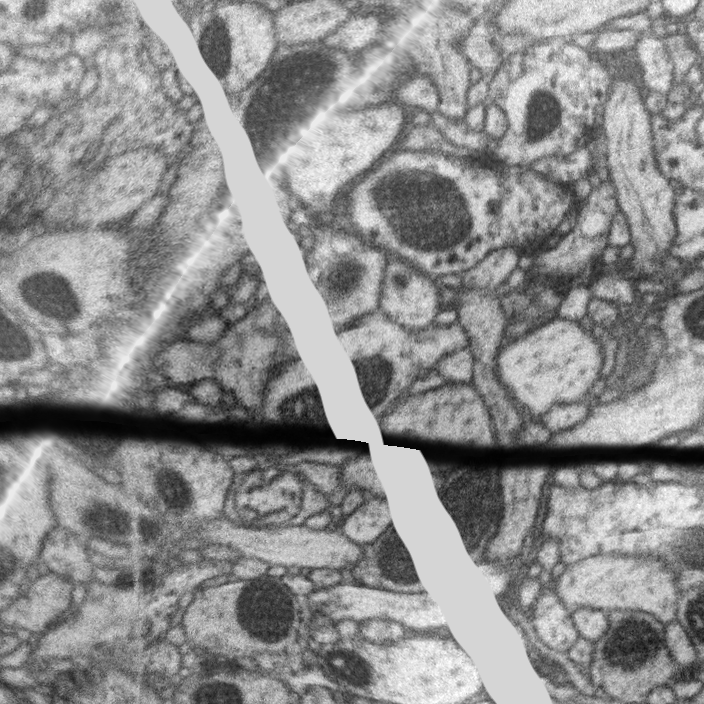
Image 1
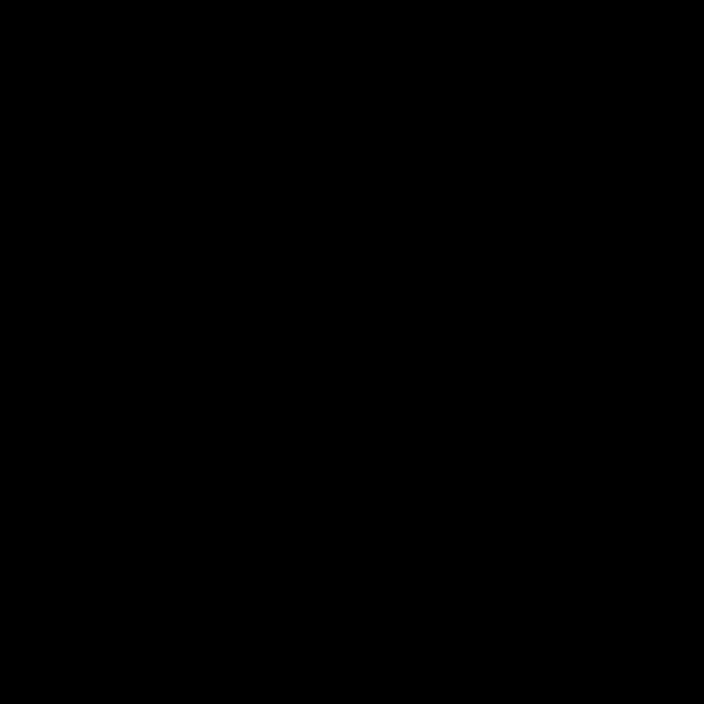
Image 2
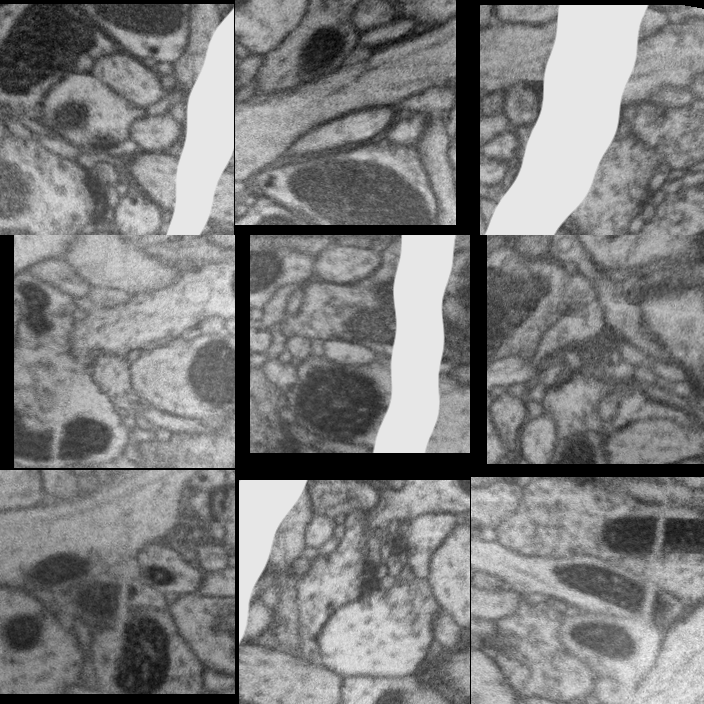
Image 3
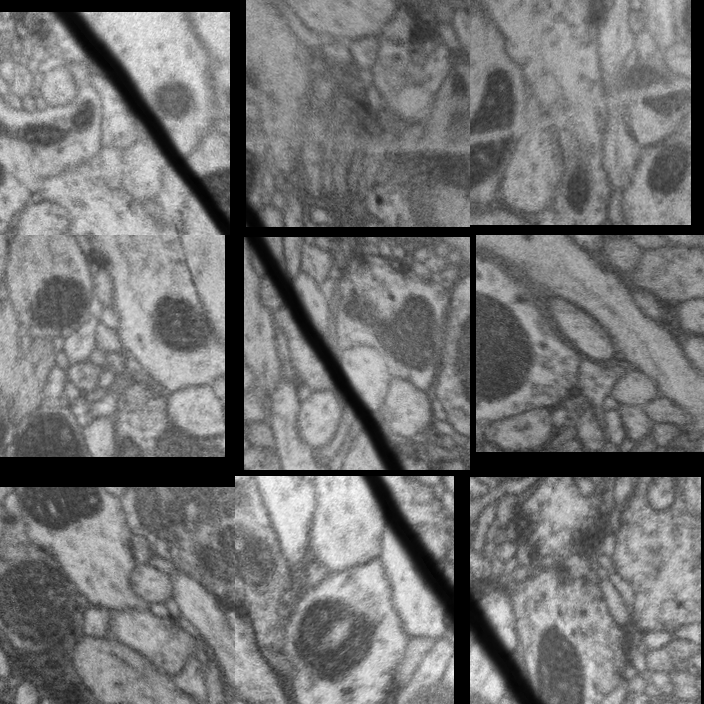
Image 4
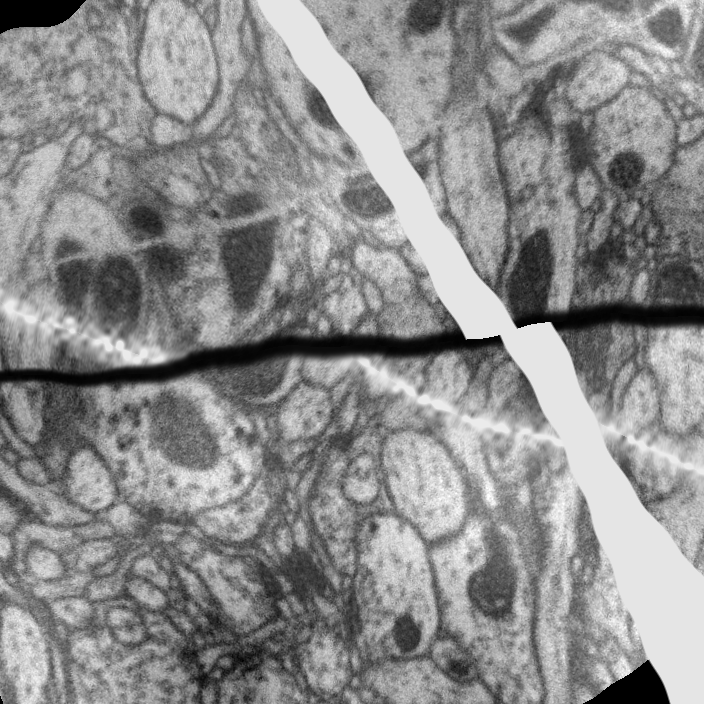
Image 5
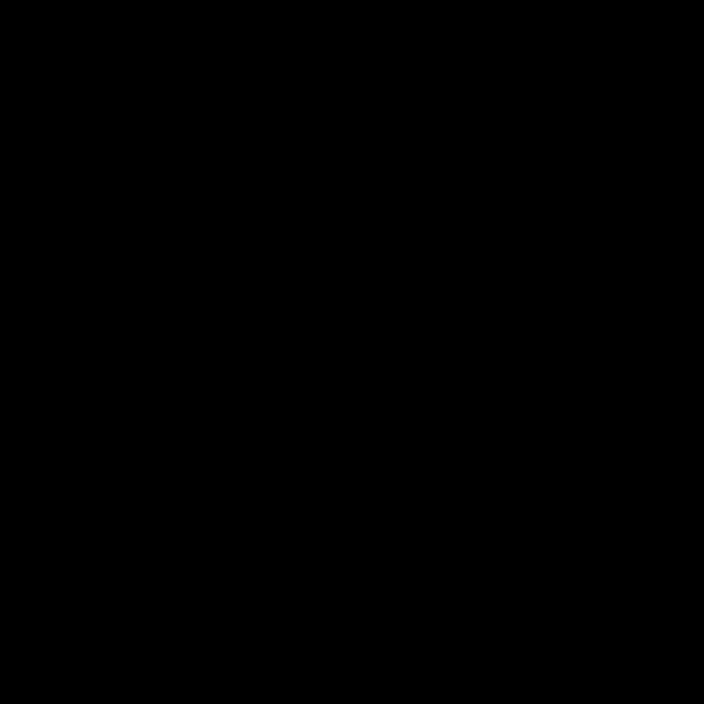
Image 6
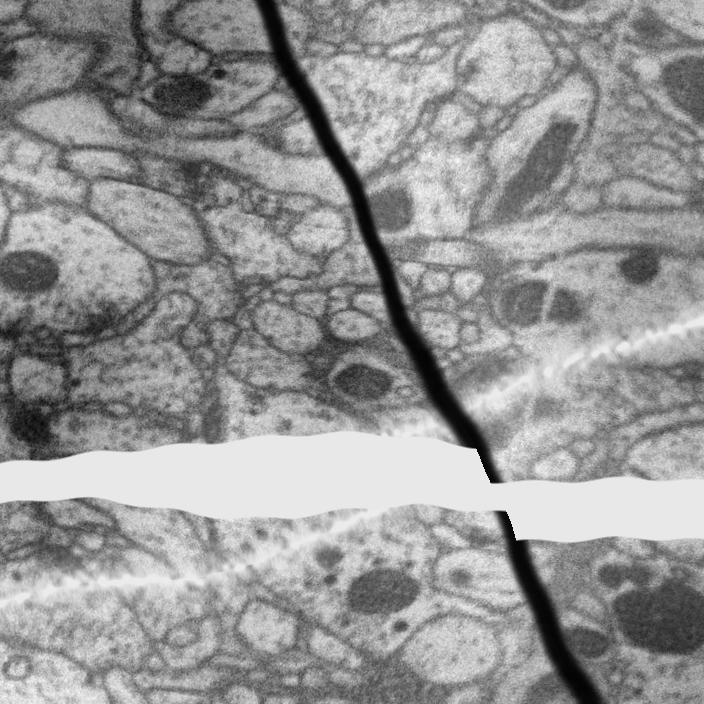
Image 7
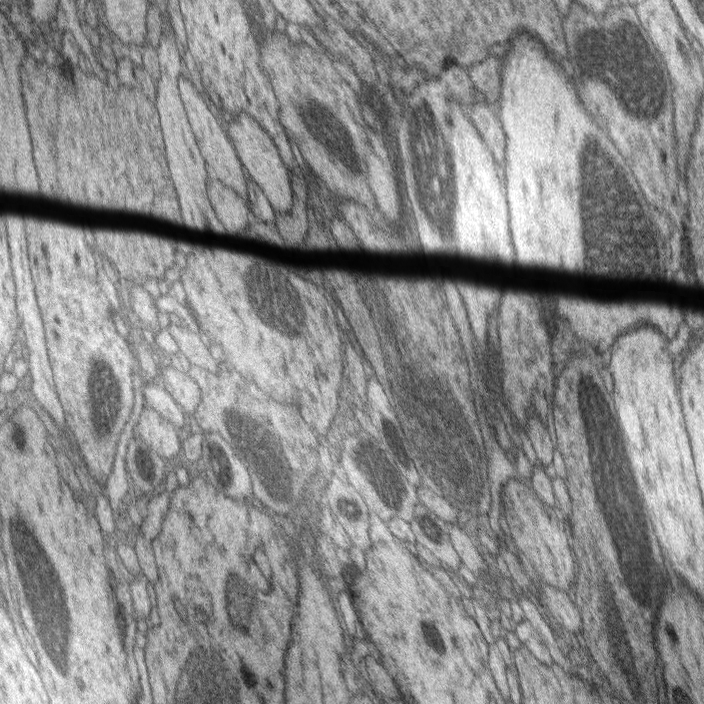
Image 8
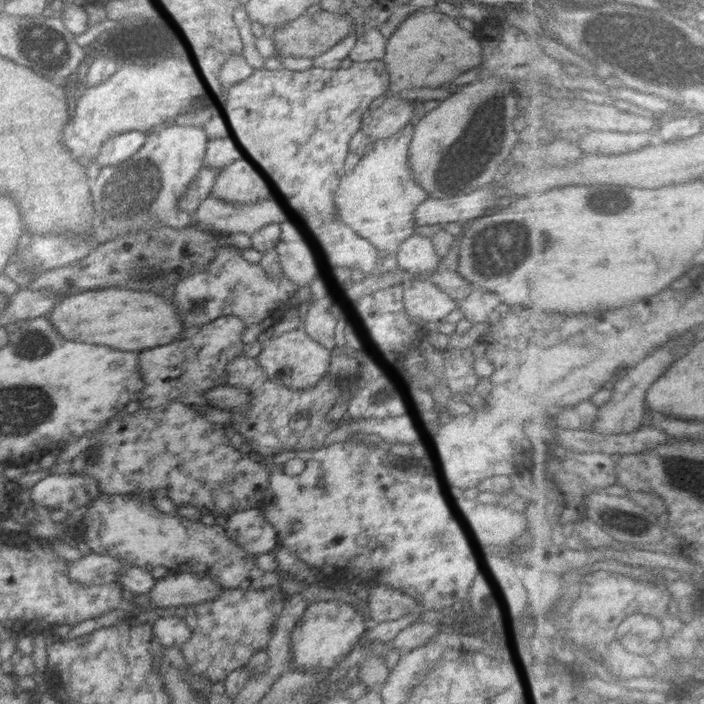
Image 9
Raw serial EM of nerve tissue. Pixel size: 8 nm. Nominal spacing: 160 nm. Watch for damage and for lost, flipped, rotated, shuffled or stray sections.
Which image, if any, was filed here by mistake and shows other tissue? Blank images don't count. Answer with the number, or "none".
8

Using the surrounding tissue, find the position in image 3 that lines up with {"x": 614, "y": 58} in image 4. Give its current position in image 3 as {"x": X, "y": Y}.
{"x": 627, "y": 486}

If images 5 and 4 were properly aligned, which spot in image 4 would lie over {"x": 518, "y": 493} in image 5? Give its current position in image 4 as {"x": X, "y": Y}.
{"x": 260, "y": 609}

